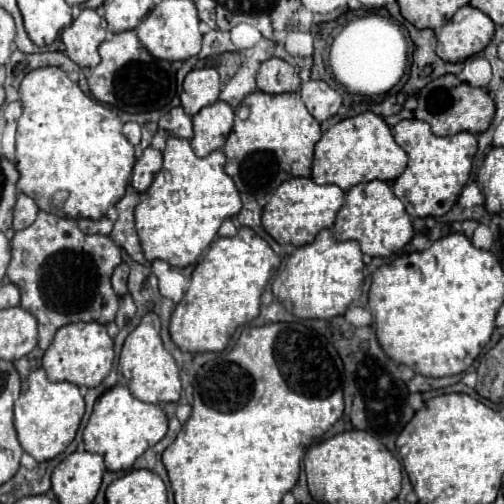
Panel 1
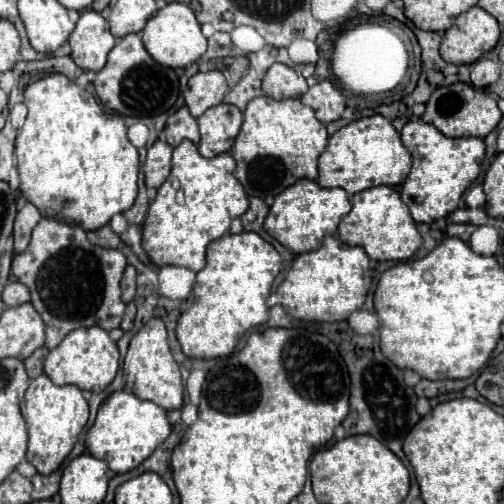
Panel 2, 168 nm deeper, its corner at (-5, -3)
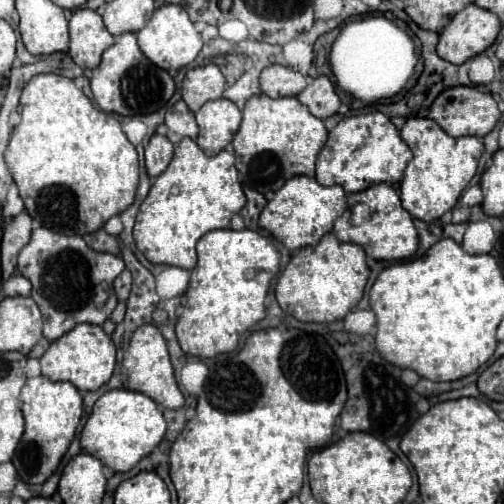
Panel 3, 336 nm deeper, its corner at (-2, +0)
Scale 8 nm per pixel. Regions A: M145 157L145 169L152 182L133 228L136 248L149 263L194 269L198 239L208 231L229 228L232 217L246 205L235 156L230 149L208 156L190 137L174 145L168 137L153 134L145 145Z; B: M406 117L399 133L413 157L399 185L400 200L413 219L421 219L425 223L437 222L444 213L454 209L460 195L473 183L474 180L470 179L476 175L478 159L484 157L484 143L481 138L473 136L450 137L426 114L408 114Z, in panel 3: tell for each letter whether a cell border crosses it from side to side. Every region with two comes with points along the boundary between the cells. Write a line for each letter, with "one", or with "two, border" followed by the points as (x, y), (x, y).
A: two, border (175, 145), (169, 163), (152, 181)
B: one

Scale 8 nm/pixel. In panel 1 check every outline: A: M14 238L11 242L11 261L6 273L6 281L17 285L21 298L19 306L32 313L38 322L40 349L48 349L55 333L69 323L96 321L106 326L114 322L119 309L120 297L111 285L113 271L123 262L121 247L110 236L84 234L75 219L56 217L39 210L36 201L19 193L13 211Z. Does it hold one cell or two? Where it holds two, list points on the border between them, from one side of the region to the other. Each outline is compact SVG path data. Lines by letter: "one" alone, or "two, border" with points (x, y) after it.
A: two, border (39, 210), (28, 226), (15, 231)

